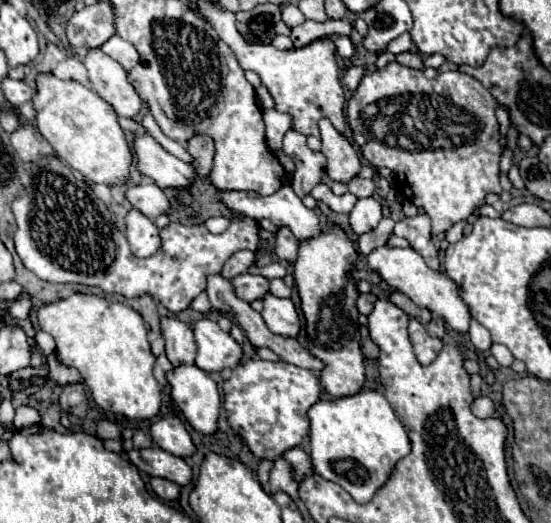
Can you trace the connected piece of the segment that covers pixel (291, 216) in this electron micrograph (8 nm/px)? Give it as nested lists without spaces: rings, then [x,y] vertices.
[[[282,186],[278,192],[270,194],[270,196],[260,196],[260,194],[252,194],[252,192],[228,192],[222,196],[224,204],[228,210],[232,212],[240,212],[252,220],[262,220],[262,218],[268,218],[272,220],[278,228],[286,226],[290,228],[290,232],[296,236],[298,242],[304,242],[304,240],[310,240],[310,238],[316,238],[322,234],[322,224],[318,220],[318,216],[314,214],[314,210],[306,208],[302,204],[302,200],[294,194],[294,190],[290,186]]]

